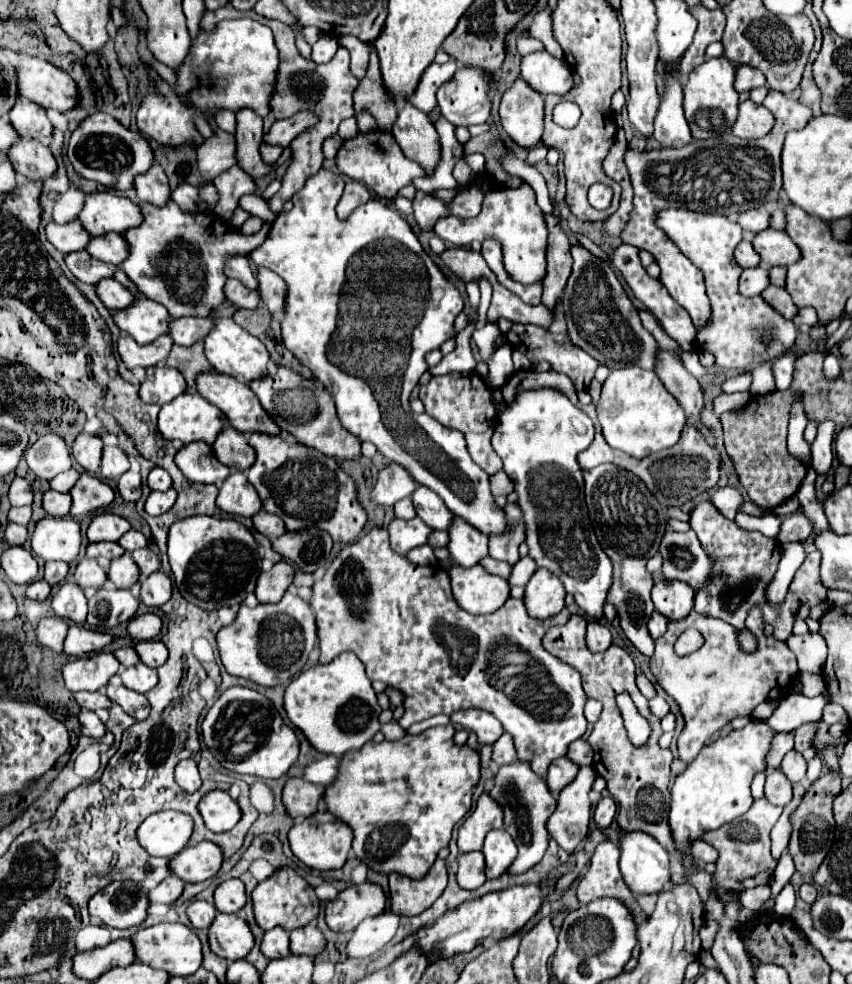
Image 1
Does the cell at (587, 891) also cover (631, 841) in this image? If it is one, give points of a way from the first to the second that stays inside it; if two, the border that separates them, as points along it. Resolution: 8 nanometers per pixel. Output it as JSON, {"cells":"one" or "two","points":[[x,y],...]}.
{"cells":"two","points":[[618,845],[620,849],[619,869],[622,873],[623,881],[626,883],[626,886],[628,886],[628,888],[636,896]]}

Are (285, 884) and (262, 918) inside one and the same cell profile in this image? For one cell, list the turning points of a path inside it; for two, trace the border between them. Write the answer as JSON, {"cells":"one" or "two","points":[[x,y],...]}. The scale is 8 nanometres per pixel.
{"cells":"one","points":[[271,901]]}

